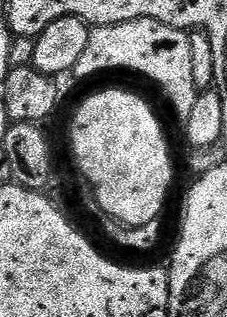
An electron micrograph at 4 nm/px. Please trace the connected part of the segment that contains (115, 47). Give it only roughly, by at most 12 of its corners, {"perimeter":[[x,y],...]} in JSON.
{"perimeter":[[157,20],[93,27],[71,75],[125,68],[173,110],[194,110],[185,29]]}

